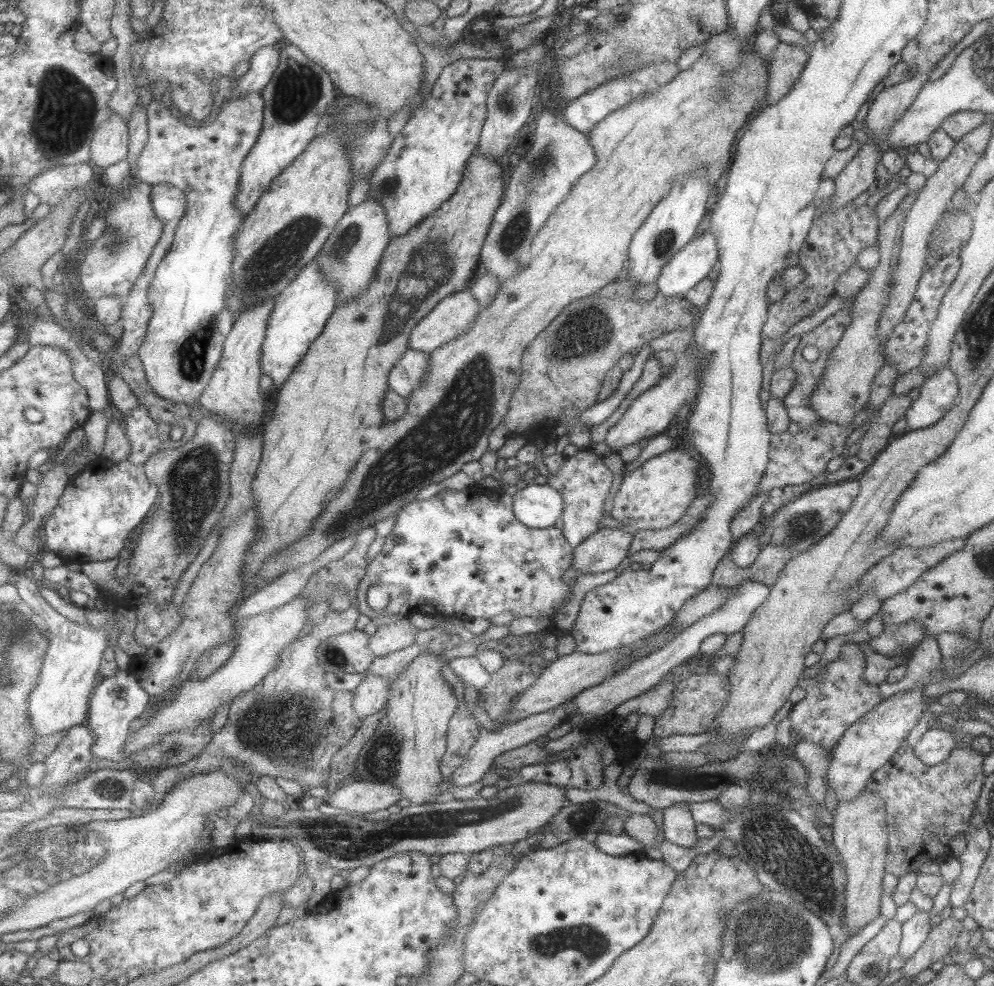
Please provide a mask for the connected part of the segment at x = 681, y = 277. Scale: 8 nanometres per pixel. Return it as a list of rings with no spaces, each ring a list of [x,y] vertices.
[[[710,230],[696,236],[682,247],[662,267],[657,278],[659,292],[664,296],[685,295],[709,272],[718,261],[718,242]]]

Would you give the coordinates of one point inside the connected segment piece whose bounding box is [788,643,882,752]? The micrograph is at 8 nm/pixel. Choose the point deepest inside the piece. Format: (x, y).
(837, 697)

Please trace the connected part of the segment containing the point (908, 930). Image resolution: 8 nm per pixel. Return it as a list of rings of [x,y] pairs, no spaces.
[[[918,910],[904,920],[903,936],[899,947],[899,956],[902,959],[910,959],[927,940],[931,931],[929,921],[929,914]]]

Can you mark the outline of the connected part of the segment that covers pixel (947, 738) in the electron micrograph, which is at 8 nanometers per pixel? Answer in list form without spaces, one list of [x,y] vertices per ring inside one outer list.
[[[930,727],[913,750],[924,764],[934,766],[948,759],[952,749],[958,746],[960,745],[956,742],[954,733],[945,729]]]

